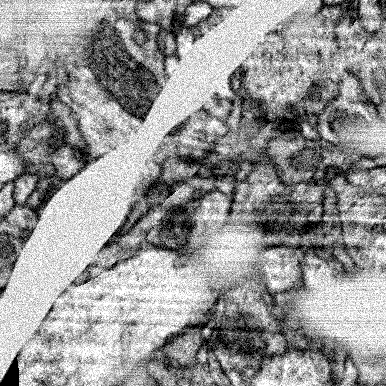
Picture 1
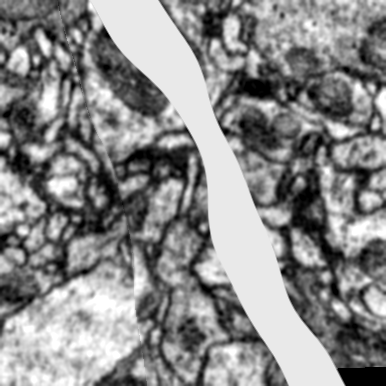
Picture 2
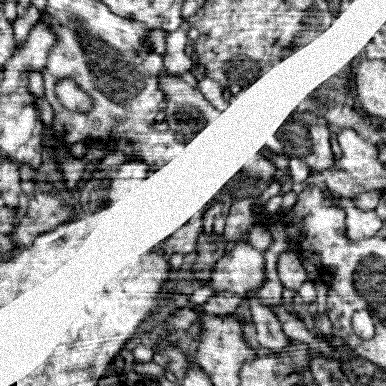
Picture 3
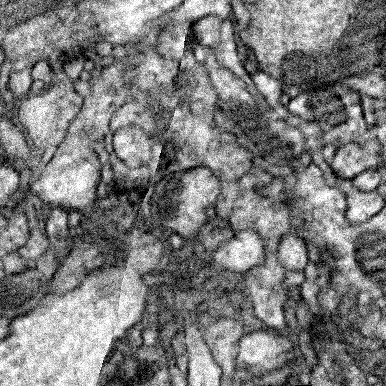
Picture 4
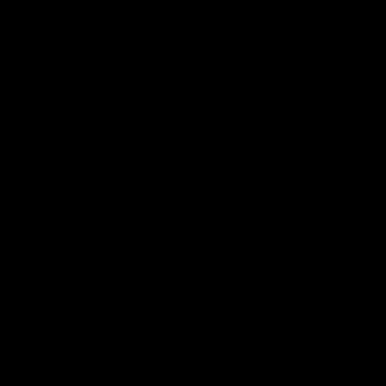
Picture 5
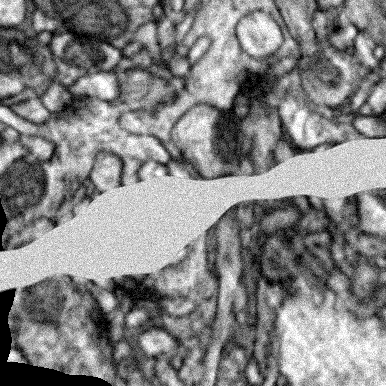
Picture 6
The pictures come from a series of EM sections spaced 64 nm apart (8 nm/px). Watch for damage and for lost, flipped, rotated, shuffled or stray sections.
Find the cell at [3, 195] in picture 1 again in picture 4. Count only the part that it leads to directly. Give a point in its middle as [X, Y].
[37, 246]

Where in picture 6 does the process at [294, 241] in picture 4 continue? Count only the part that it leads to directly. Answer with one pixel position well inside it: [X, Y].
[106, 167]

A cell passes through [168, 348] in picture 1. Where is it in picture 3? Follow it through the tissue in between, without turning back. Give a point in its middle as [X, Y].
[186, 318]

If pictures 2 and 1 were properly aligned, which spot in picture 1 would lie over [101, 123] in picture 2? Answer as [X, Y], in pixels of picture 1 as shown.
[93, 125]

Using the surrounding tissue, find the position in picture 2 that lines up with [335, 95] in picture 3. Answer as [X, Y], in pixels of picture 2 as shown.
[378, 59]

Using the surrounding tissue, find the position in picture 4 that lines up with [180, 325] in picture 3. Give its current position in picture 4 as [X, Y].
[184, 308]

